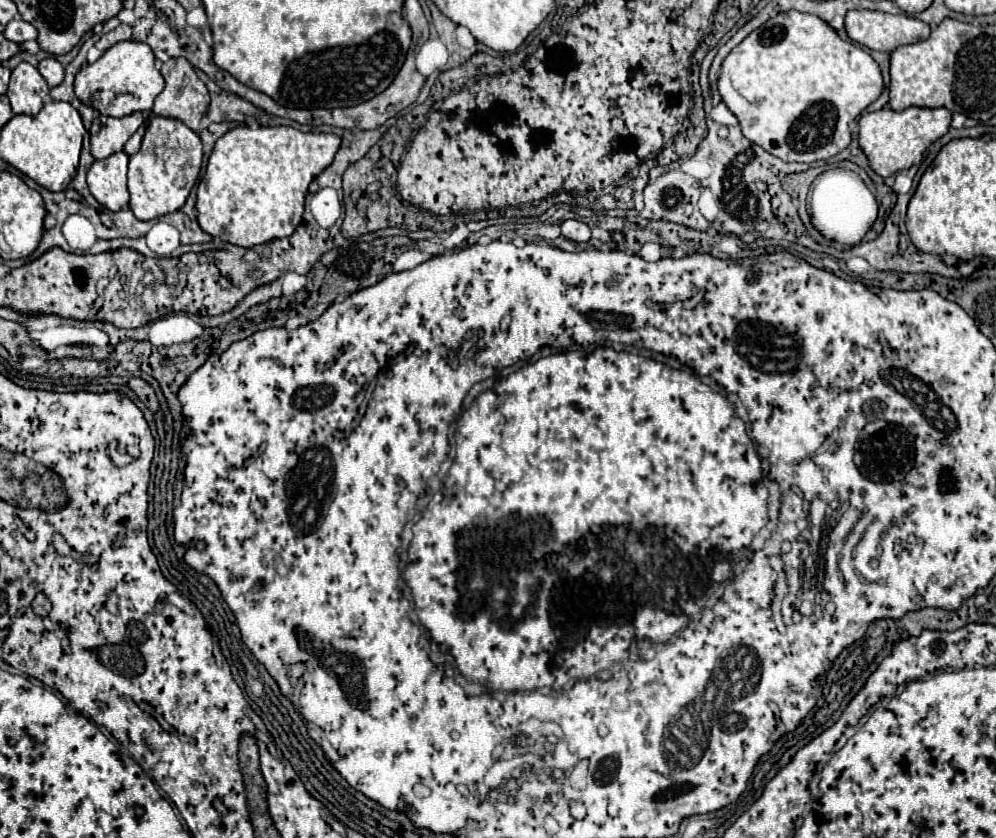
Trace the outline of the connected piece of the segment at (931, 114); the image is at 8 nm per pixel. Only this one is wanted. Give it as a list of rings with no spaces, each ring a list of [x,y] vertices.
[[[882,107],[874,113],[864,113],[858,121],[860,133],[860,149],[870,161],[870,167],[882,175],[890,177],[902,169],[910,169],[912,165],[922,161],[924,151],[950,129],[952,111],[940,107],[940,109],[922,109],[922,107],[908,107],[904,111],[894,111],[890,107]]]

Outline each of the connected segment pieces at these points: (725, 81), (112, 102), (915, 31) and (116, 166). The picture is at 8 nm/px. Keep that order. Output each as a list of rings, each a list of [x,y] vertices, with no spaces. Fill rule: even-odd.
[[[800,11],[778,13],[762,27],[746,35],[722,61],[718,93],[736,115],[742,135],[780,157],[782,161],[826,161],[850,145],[850,123],[880,97],[884,81],[876,61],[852,41],[842,41],[838,33],[820,17]]]
[[[120,41],[112,45],[96,63],[84,65],[76,75],[76,97],[110,117],[126,117],[136,111],[150,111],[154,99],[164,89],[164,77],[156,69],[156,57],[146,43]]]
[[[850,9],[844,17],[844,27],[846,27],[846,35],[854,43],[860,43],[860,45],[874,49],[874,51],[886,51],[886,53],[894,51],[900,45],[908,45],[908,43],[916,43],[920,39],[928,39],[928,35],[930,35],[930,27],[916,17],[890,15],[890,13],[866,9]]]
[[[120,151],[108,159],[94,161],[94,165],[88,169],[90,193],[102,207],[110,211],[128,209],[130,195],[126,189],[126,167],[128,155]]]

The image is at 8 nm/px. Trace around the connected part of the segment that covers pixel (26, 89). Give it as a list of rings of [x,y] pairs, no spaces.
[[[20,63],[12,71],[6,95],[14,113],[36,115],[42,109],[48,91],[50,87],[46,85],[40,71],[30,63]]]

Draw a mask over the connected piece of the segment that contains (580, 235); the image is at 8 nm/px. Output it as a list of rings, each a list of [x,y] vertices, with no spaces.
[[[566,219],[566,221],[562,221],[560,227],[562,227],[562,235],[566,239],[576,241],[576,243],[584,243],[584,241],[588,241],[592,237],[590,227],[586,223],[582,223],[582,221],[576,221],[576,219]]]

